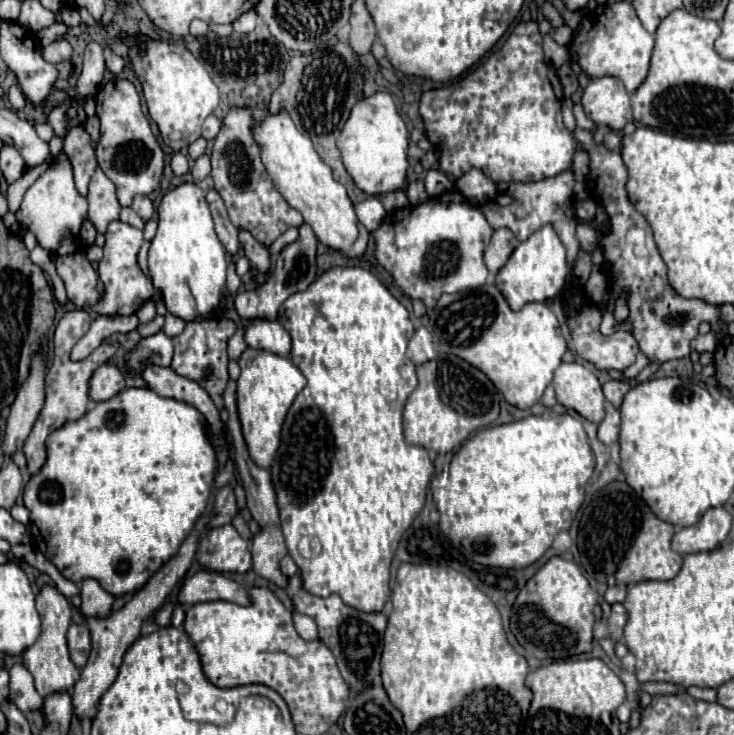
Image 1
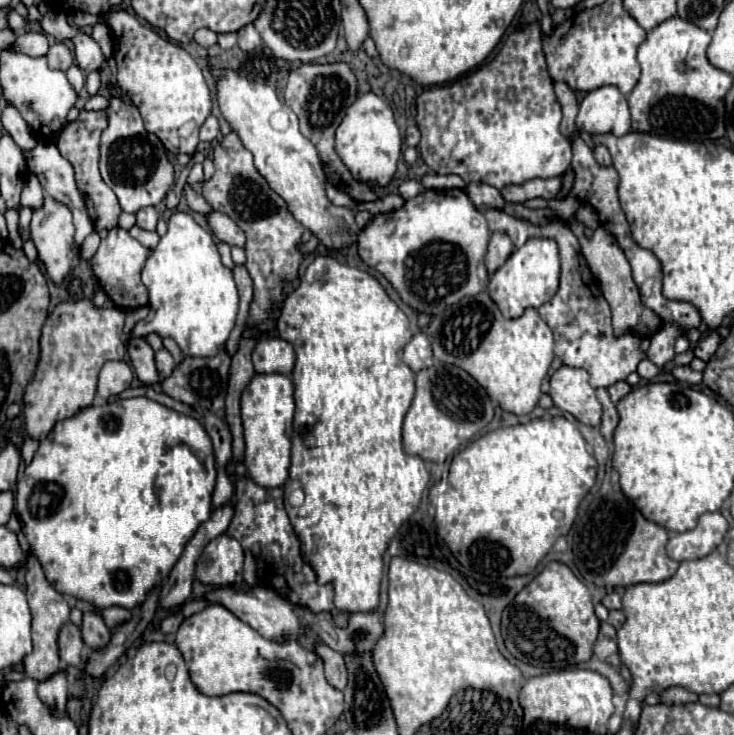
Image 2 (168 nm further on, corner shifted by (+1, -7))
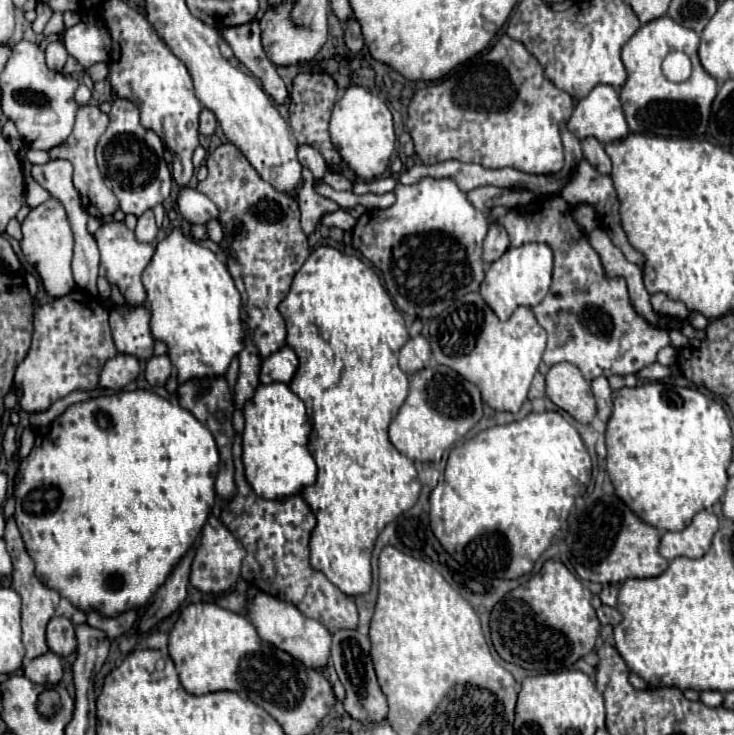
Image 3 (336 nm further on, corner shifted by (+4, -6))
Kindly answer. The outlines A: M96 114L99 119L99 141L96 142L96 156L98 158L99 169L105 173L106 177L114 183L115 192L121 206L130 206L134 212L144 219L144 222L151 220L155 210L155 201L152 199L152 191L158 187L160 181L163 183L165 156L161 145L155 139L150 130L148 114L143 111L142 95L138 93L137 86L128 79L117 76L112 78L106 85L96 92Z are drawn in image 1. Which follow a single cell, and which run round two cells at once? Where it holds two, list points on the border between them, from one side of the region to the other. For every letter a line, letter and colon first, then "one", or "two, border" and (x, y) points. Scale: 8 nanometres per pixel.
A: two, border (149, 196), (137, 194), (129, 205)

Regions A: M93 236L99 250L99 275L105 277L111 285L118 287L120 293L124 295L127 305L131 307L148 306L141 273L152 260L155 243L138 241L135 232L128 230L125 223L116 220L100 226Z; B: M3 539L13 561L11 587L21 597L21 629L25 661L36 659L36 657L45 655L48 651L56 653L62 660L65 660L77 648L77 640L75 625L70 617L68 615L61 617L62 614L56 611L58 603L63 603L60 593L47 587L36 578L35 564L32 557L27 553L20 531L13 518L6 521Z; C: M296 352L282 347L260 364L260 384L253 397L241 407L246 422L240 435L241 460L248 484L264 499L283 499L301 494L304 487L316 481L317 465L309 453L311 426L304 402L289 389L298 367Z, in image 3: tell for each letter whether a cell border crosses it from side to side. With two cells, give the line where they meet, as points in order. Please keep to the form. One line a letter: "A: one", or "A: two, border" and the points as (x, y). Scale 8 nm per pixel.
A: one
B: two, border (59, 614), (55, 615), (45, 628), (45, 640), (50, 650)
C: two, border (260, 384), (275, 381), (288, 384)

